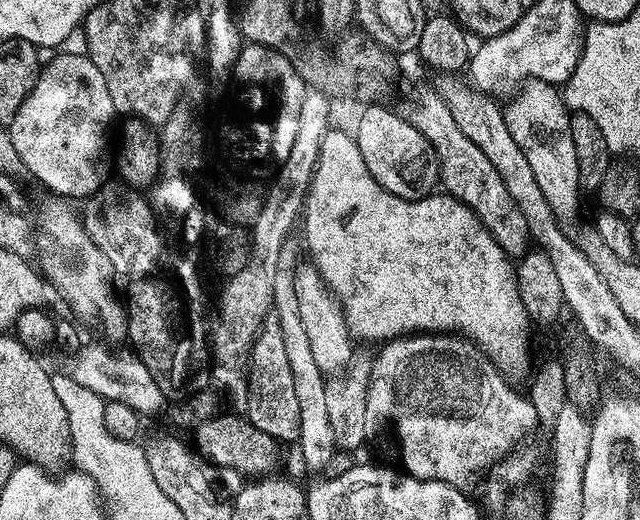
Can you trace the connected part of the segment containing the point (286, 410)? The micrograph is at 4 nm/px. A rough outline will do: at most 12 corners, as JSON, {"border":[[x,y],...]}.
{"border":[[270,312],[249,358],[245,414],[296,443],[299,399],[283,328]]}

